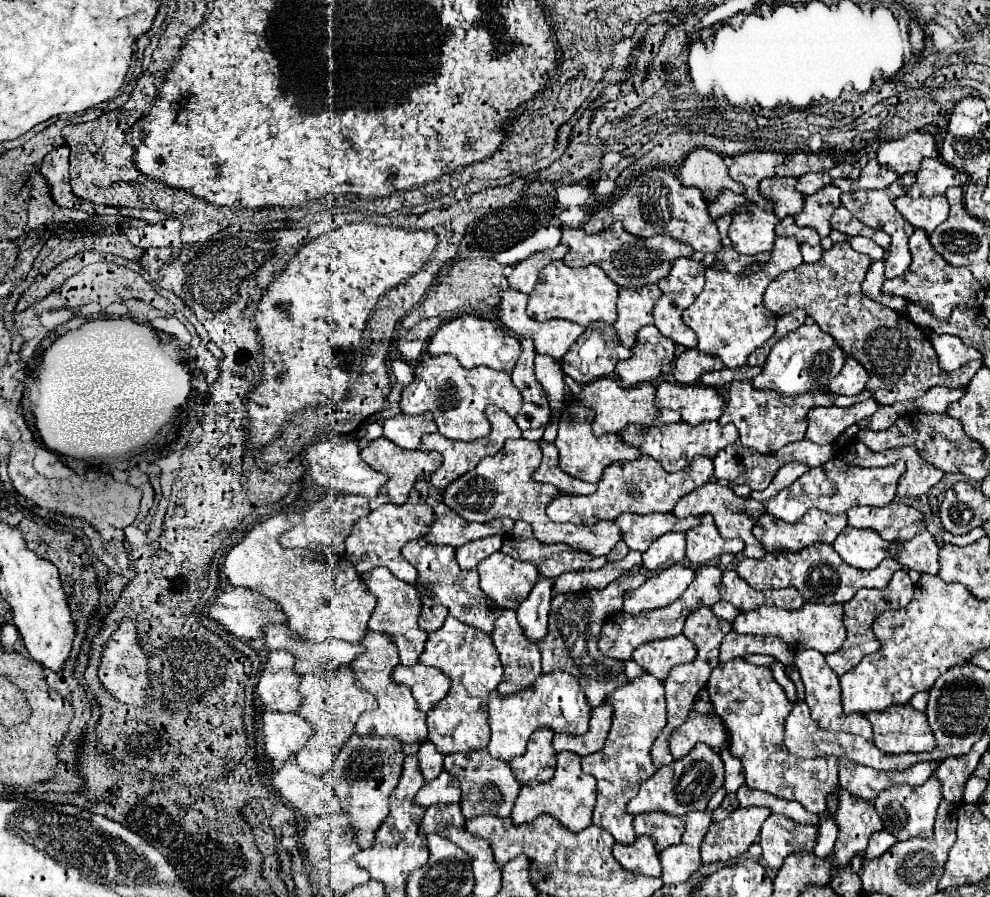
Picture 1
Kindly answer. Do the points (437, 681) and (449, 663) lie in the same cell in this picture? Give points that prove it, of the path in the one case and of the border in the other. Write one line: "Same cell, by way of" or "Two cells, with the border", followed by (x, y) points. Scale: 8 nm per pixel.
Two cells, with the border (419, 662), (441, 669), (452, 680), (452, 686), (448, 694), (441, 701), (438, 701), (436, 706), (430, 709), (430, 712), (427, 712)

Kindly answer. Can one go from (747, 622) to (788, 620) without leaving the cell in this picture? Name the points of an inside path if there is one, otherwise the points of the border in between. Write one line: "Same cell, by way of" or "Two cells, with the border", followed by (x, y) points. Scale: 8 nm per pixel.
Same cell, by way of (768, 622)

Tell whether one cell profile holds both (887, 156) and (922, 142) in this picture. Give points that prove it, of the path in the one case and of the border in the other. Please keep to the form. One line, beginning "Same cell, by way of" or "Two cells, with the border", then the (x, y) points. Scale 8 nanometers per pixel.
Same cell, by way of (910, 140)

